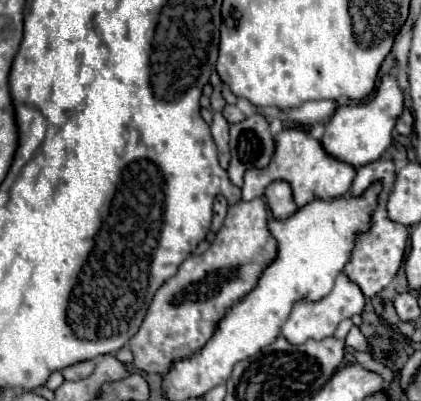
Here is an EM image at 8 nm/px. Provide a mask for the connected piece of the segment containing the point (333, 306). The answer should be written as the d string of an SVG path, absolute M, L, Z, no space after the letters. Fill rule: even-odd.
M340 273L336 277L336 285L334 289L322 297L320 301L316 303L296 303L290 317L284 321L282 325L282 335L286 337L286 341L290 341L290 345L304 345L308 339L316 339L316 341L322 341L326 337L332 337L338 323L344 321L344 319L350 319L352 315L358 315L362 313L364 309L364 295L360 291L358 285L354 285L352 281L348 281L348 277L344 273Z

